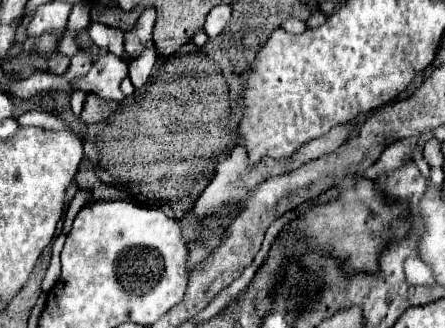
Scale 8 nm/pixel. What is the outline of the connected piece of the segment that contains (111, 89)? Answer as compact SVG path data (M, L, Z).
M102 53L94 61L86 77L78 79L74 85L82 91L92 91L98 97L108 97L122 103L126 97L120 91L120 81L128 75L128 63L112 53Z

